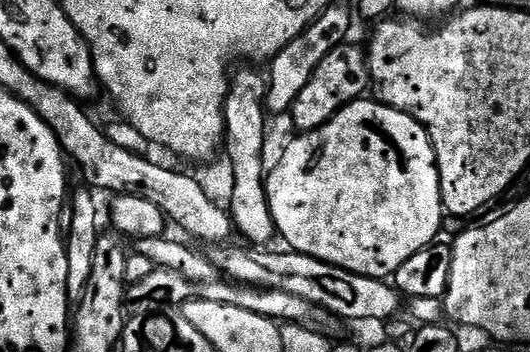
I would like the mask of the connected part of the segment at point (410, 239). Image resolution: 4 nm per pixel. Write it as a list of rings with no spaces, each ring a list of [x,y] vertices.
[[[362,96],[357,99],[357,101],[352,102],[351,104],[347,104],[337,115],[334,116],[331,120],[327,120],[327,124],[323,124],[320,126],[318,130],[310,130],[308,132],[301,132],[296,135],[292,139],[292,141],[286,144],[286,151],[283,155],[283,160],[280,161],[278,165],[276,165],[275,170],[271,171],[267,174],[265,179],[265,195],[267,196],[267,204],[271,208],[271,216],[275,220],[275,224],[277,225],[277,233],[279,235],[280,241],[285,241],[290,251],[306,254],[307,256],[311,256],[315,260],[323,260],[327,264],[331,264],[332,266],[338,266],[339,268],[343,268],[347,272],[355,272],[359,276],[367,276],[368,278],[379,278],[382,280],[389,280],[396,275],[397,270],[399,268],[403,268],[403,264],[407,264],[407,260],[411,260],[411,256],[415,256],[415,252],[419,252],[423,248],[427,248],[428,246],[434,245],[438,241],[437,236],[442,233],[441,231],[441,220],[443,217],[443,207],[441,205],[441,177],[439,176],[439,168],[437,167],[437,157],[435,156],[435,148],[431,144],[431,140],[429,139],[429,133],[423,128],[423,124],[419,124],[414,120],[410,114],[404,114],[403,112],[399,112],[395,108],[391,108],[390,106],[385,106],[382,102],[374,100],[369,96]]]

